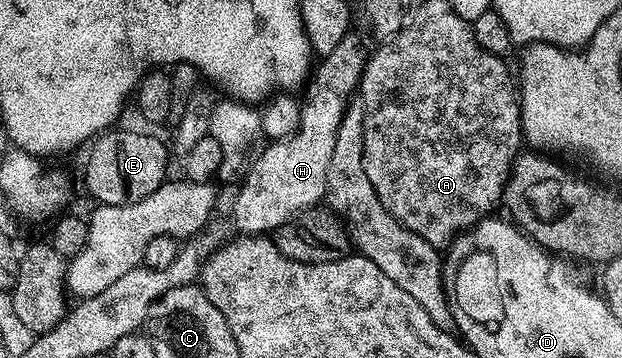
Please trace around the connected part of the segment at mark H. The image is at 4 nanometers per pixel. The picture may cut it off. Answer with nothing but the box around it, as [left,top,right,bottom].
[231,35,365,235]

